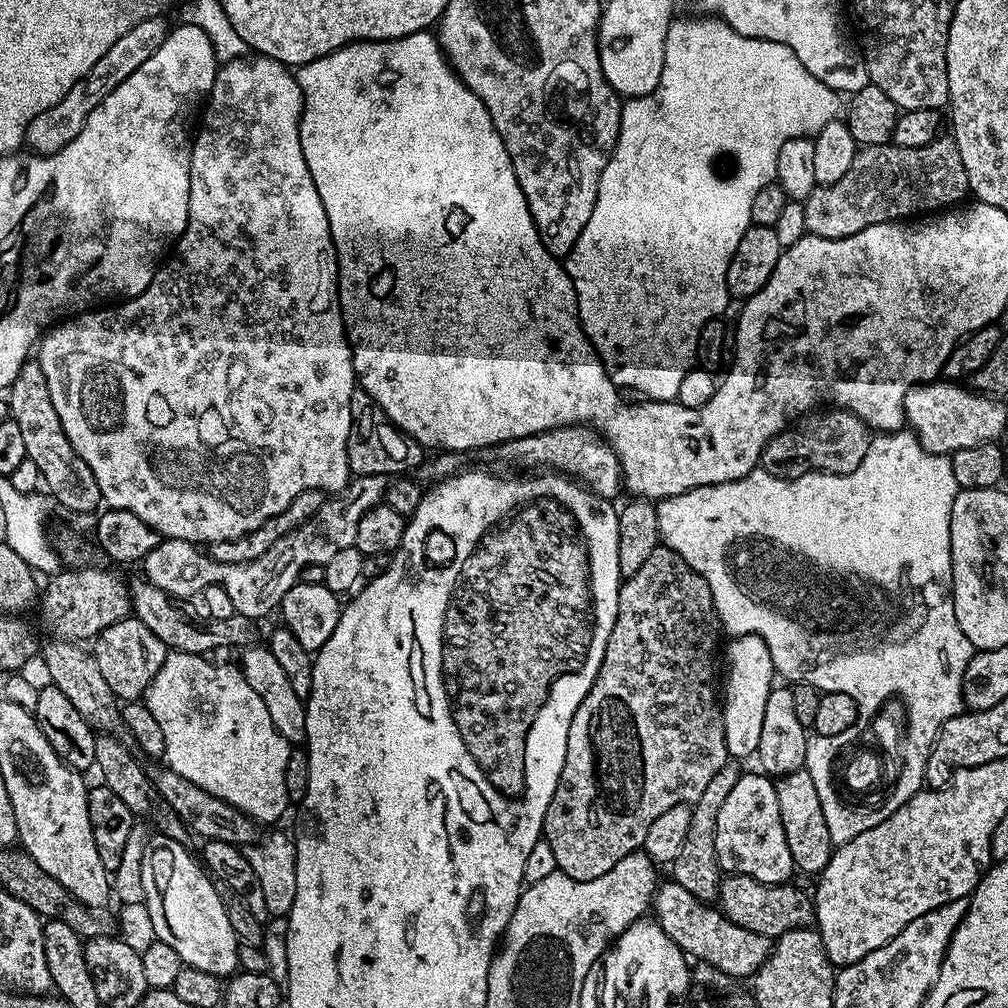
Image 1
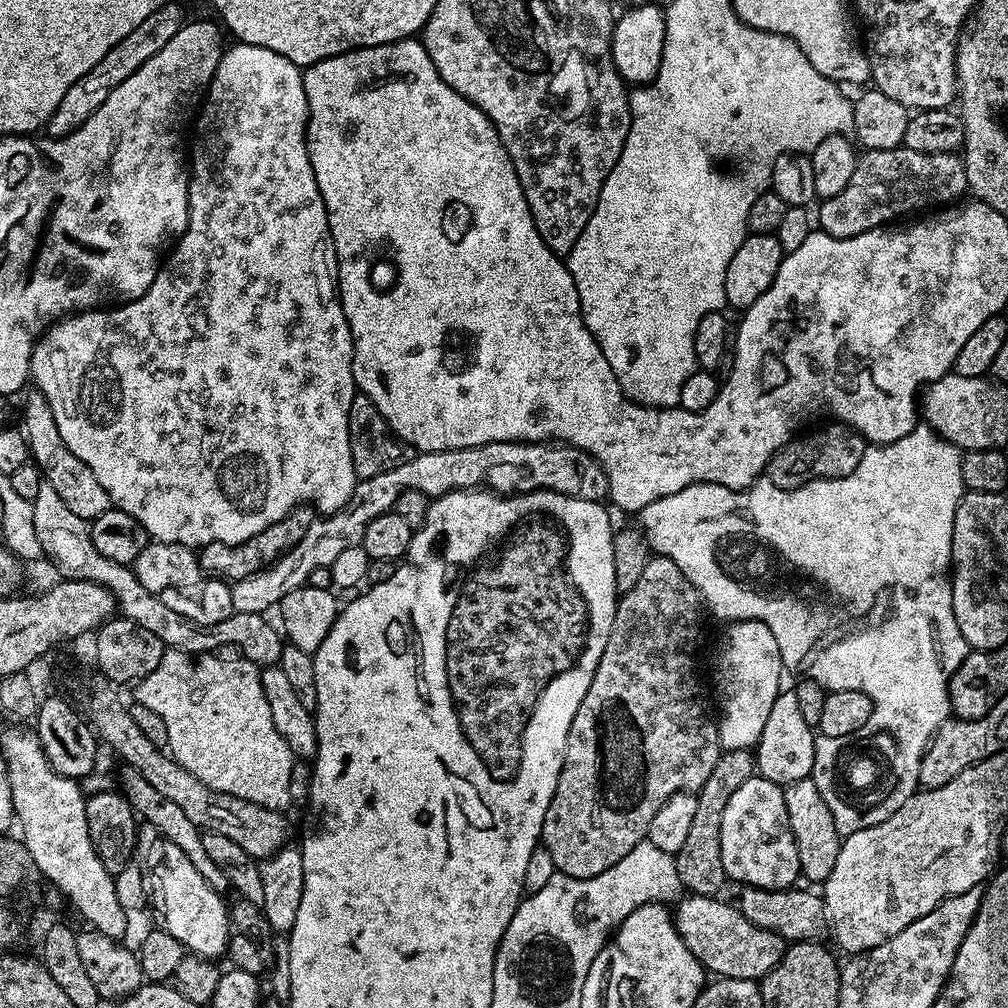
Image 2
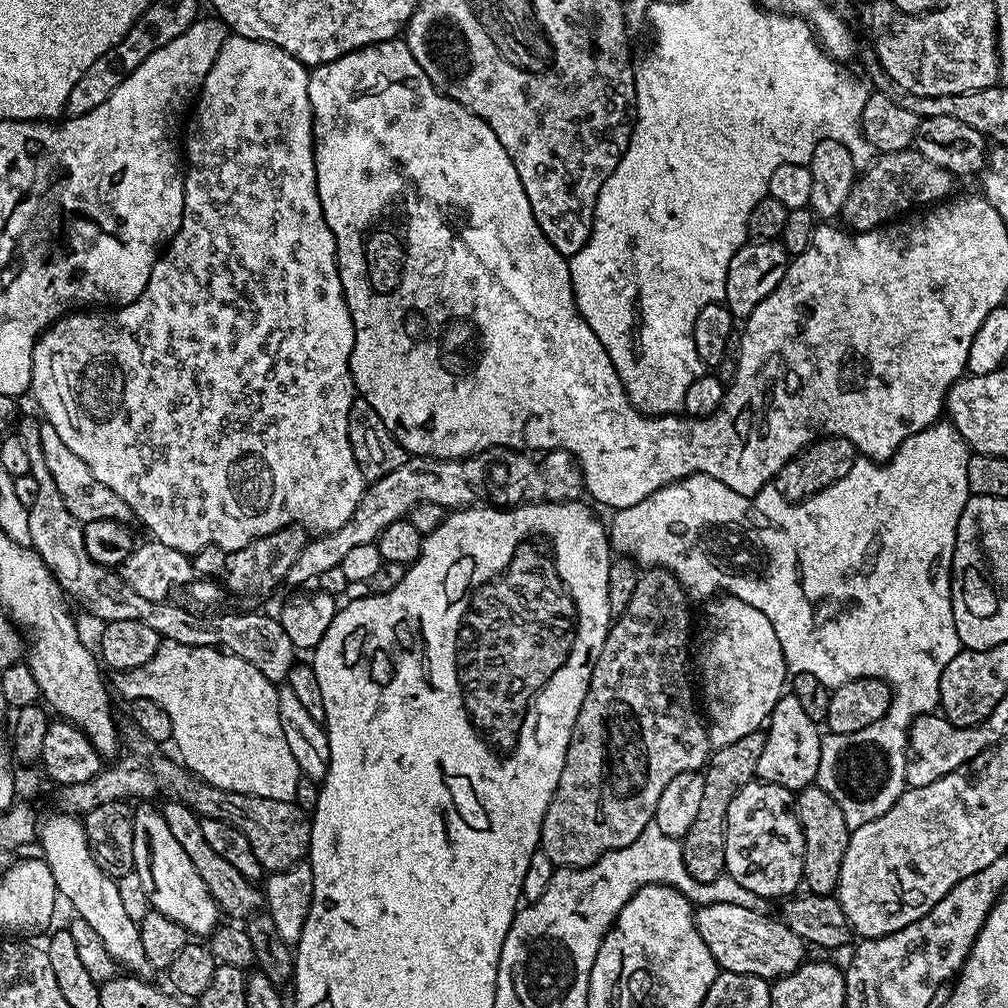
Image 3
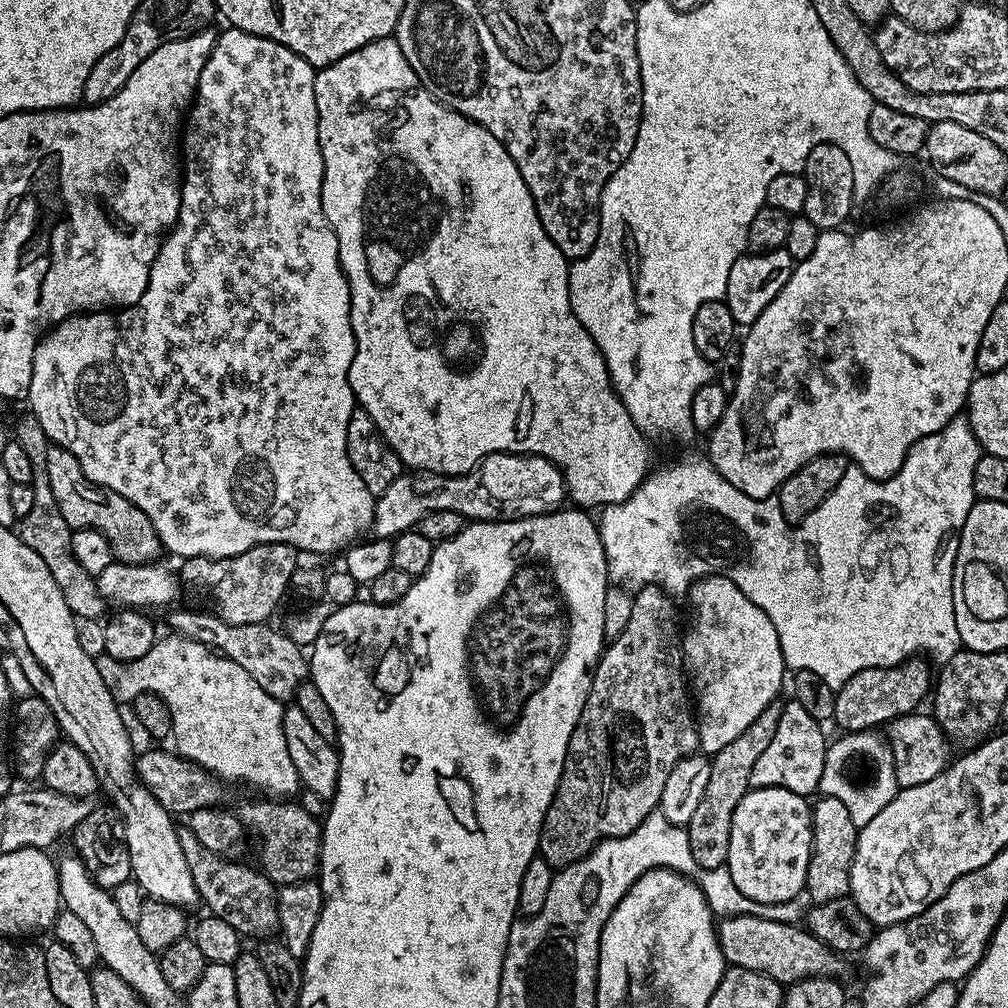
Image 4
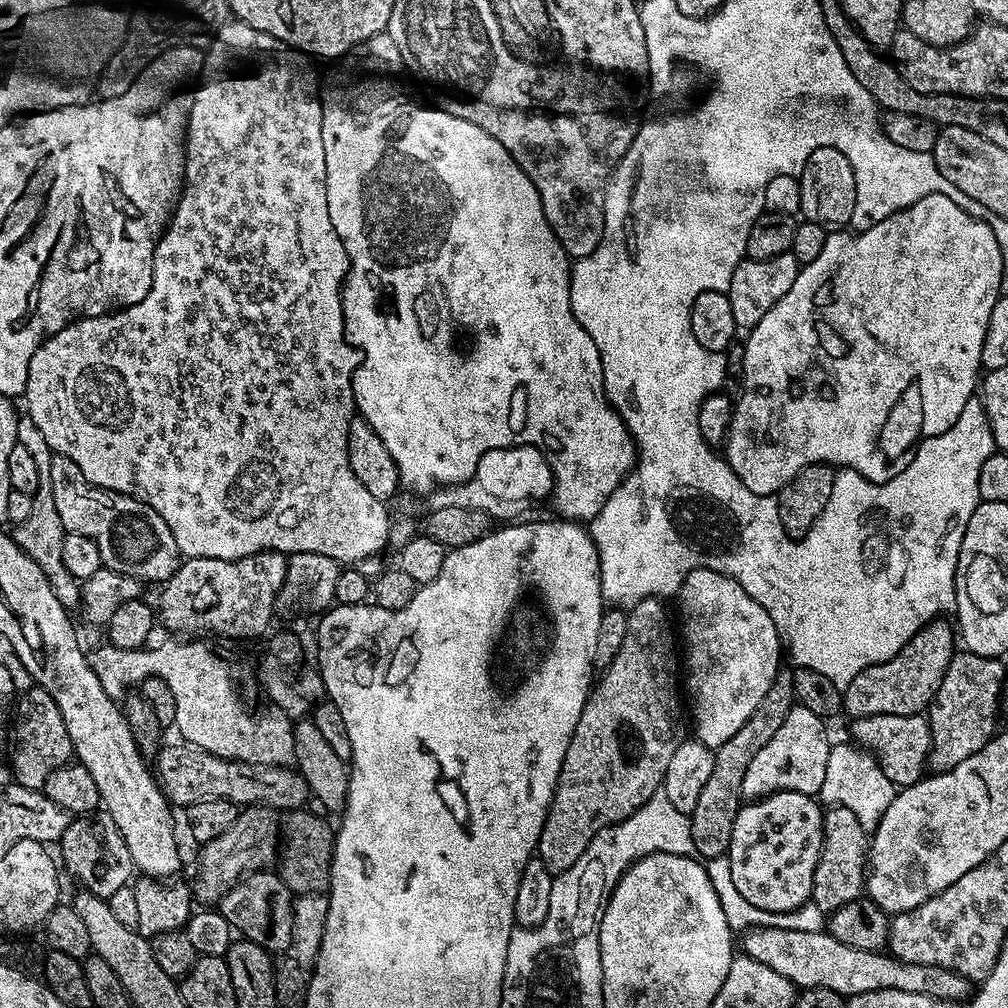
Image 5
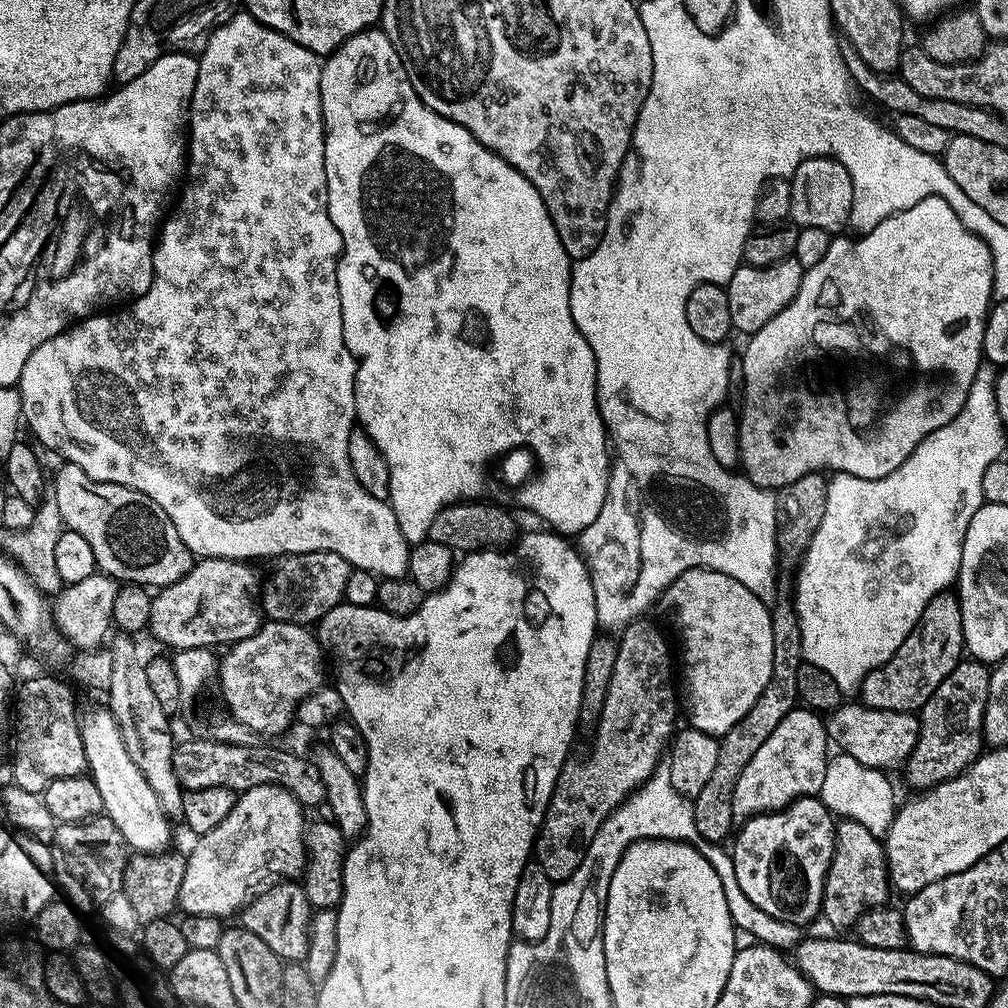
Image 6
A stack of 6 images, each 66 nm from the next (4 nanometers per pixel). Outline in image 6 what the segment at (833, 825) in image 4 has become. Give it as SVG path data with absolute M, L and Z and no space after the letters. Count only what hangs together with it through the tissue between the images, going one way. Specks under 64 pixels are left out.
M841 819L836 827L836 847L824 883L824 897L820 911L836 928L853 927L865 908L878 908L889 903L890 881L888 859L884 856L881 837L870 834L862 822Z

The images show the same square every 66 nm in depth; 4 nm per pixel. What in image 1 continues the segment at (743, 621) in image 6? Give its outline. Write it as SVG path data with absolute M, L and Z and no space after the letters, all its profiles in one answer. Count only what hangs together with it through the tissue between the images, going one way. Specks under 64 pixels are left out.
M738 636L729 639L726 644L726 652L728 648L728 673L723 673L722 676L722 711L724 713L724 729L726 730L726 750L728 751L729 757L740 758L736 756L752 756L755 757L758 753L758 742L762 738L762 717L764 716L764 711L766 711L766 698L772 693L774 687L774 681L772 681L772 676L774 680L774 673L776 672L776 667L774 662L770 658L770 650L766 646L766 642L762 642L762 638L757 636Z

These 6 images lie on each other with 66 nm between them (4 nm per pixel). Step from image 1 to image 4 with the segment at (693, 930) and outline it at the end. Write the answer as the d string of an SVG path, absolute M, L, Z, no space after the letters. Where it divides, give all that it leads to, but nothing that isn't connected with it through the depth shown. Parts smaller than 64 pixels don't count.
M725 916L716 928L725 961L733 968L745 968L774 978L781 986L797 984L811 976L837 975L841 957L800 924L770 922L757 916Z

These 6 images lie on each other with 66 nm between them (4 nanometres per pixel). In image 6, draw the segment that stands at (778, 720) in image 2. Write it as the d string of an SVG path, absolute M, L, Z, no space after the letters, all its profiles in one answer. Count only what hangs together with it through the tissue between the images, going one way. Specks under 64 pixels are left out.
M793 708L782 722L778 722L774 734L758 746L758 754L746 762L746 770L738 774L738 786L734 786L733 821L743 822L763 812L776 812L801 796L819 794L830 759L828 748L830 741L825 721L811 708Z

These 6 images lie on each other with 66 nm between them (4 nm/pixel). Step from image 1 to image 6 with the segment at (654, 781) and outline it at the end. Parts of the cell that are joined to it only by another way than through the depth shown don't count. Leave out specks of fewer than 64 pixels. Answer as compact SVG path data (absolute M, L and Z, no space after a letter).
M648 618L633 620L631 624L626 625L619 633L617 657L614 663L613 676L610 678L609 690L606 691L605 702L602 705L600 717L597 718L594 725L594 733L592 736L592 745L588 748L588 753L585 756L569 755L564 761L562 770L556 779L556 785L552 791L552 797L548 803L548 807L544 809L544 820L540 823L540 831L536 834L536 842L534 845L534 860L540 864L542 870L553 882L559 882L570 878L570 874L574 874L574 870L578 870L578 866L582 862L584 852L588 848L588 843L594 838L594 834L598 834L598 830L602 826L602 822L608 817L612 811L620 804L623 804L633 792L638 791L648 779L656 773L657 768L661 767L662 757L665 755L666 749L669 747L670 741L674 736L676 724L676 696L678 700L678 688L672 685L672 656L668 653L668 644L664 641L664 636L648 621Z

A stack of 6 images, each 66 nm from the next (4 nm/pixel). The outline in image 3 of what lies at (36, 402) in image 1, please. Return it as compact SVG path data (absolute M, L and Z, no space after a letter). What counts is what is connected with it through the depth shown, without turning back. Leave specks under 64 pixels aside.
M46 422L41 423L40 428L40 456L39 459L49 468L50 474L54 474L54 486L58 486L62 502L66 502L66 510L70 510L72 517L80 521L81 525L95 520L128 522L133 519L130 506L126 506L126 502L122 502L122 498L118 498L118 494L114 494L110 486L102 486L102 482L98 482L94 474L90 474L86 462L82 462L82 458L78 458L78 454L74 454L74 450L70 450L70 446L62 442L62 438L58 438L58 430L54 430L54 426Z

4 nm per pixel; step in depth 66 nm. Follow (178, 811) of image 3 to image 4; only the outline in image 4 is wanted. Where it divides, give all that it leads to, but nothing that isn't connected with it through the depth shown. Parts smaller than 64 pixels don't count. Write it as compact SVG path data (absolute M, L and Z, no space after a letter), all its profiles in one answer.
M187 826L178 831L178 842L182 842L182 854L186 854L186 866L190 866L190 874L194 878L196 895L209 913L220 916L228 925L234 926L241 937L258 936L268 938L279 929L278 910L276 909L277 885L273 884L263 871L255 867L247 868L244 864L227 864L227 859L217 853L206 850L198 838L194 838Z

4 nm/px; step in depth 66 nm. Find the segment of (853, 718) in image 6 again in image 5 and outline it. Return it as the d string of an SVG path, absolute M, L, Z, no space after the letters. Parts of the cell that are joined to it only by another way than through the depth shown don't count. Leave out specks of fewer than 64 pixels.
M874 714L861 720L853 719L851 723L852 736L857 740L853 741L855 741L861 749L867 750L875 755L882 774L886 774L886 778L890 778L893 786L909 788L911 784L918 783L925 775L928 755L932 749L932 735L930 734L927 715Z

